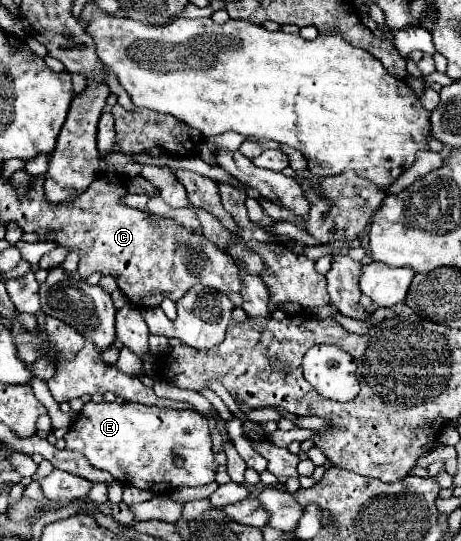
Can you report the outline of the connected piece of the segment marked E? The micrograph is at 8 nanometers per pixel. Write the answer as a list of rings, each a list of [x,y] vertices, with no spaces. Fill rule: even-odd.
[[[89,401],[81,413],[75,415],[71,431],[65,435],[67,449],[81,451],[93,467],[109,471],[123,485],[133,485],[139,489],[151,489],[157,493],[170,493],[182,487],[197,487],[215,481],[215,455],[211,451],[211,433],[207,429],[207,419],[195,411],[149,407],[141,403],[93,403]],[[175,457],[183,459],[183,465],[175,465]]]

